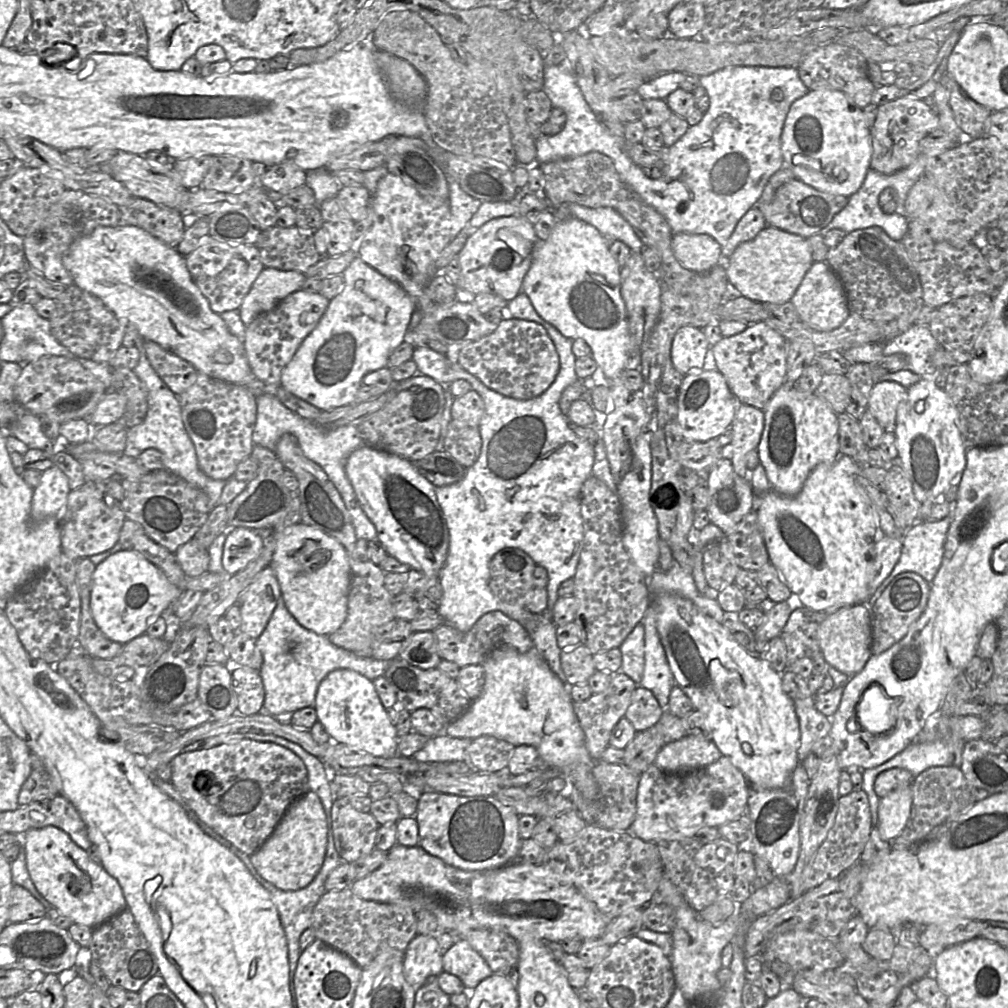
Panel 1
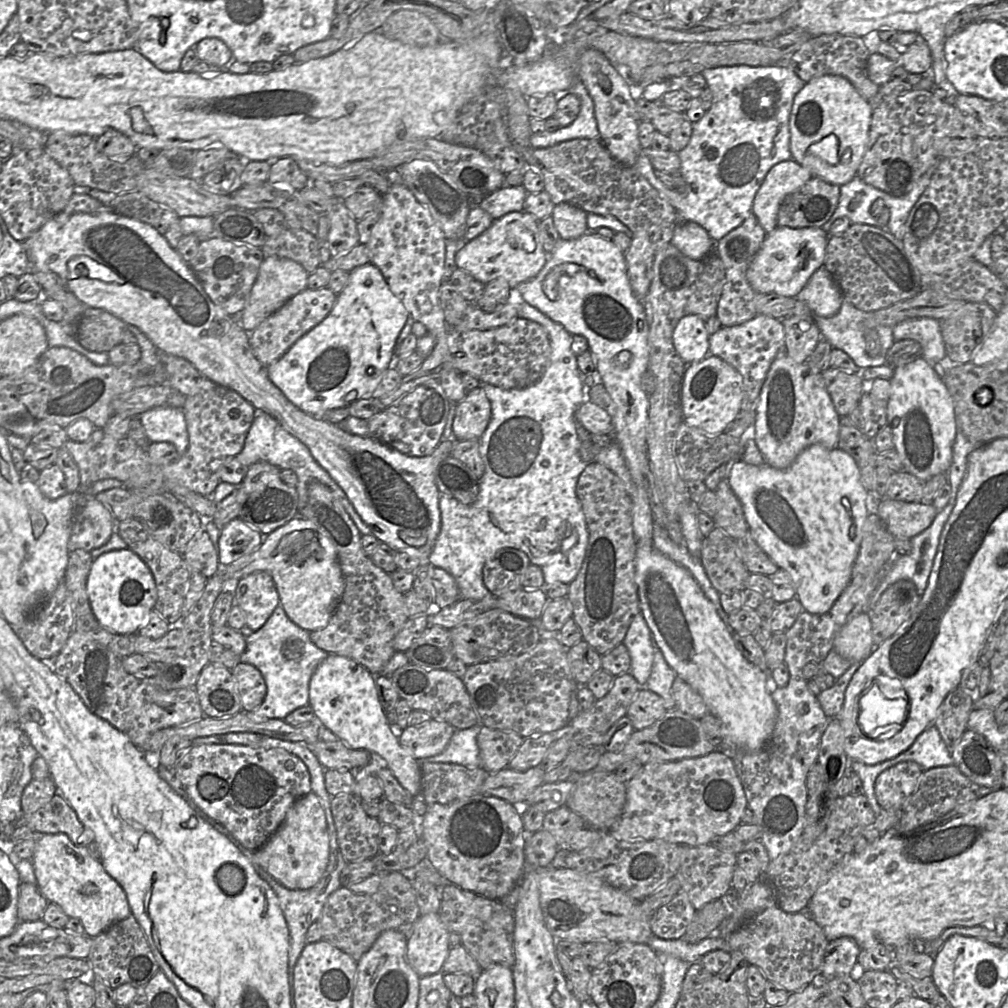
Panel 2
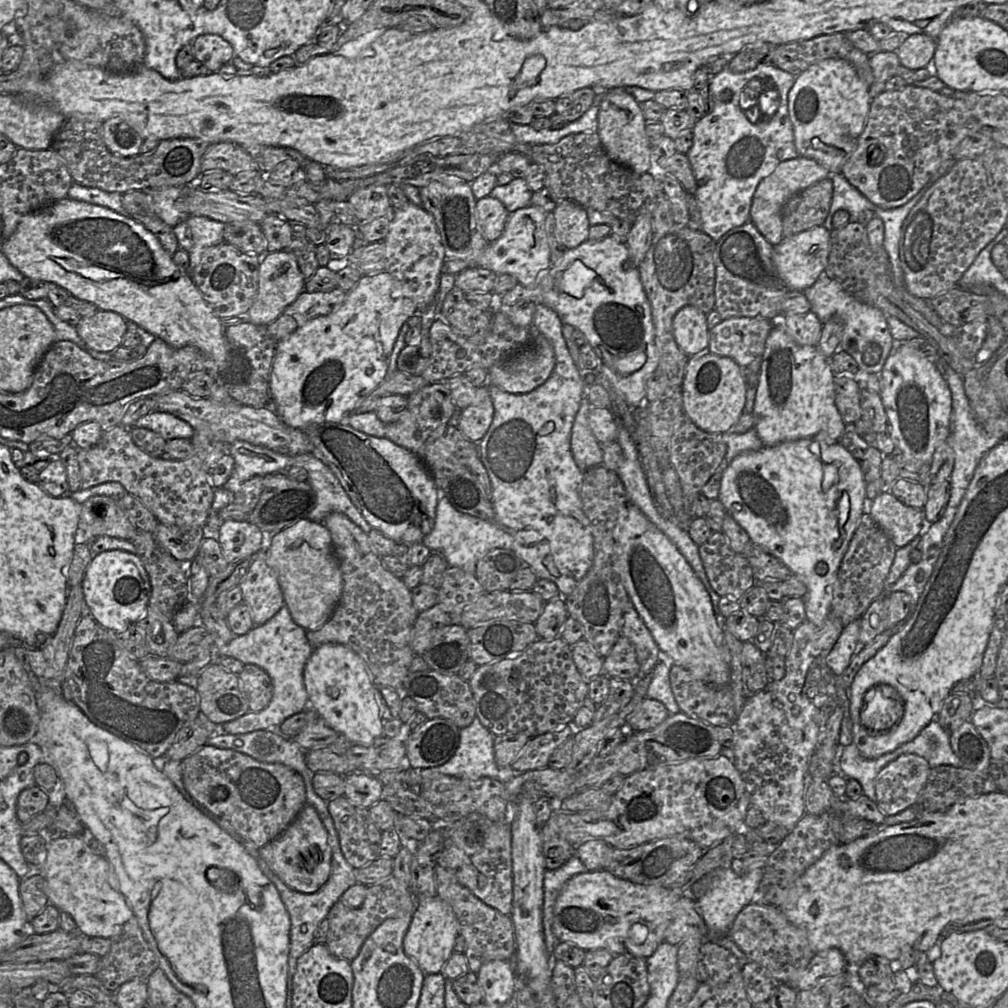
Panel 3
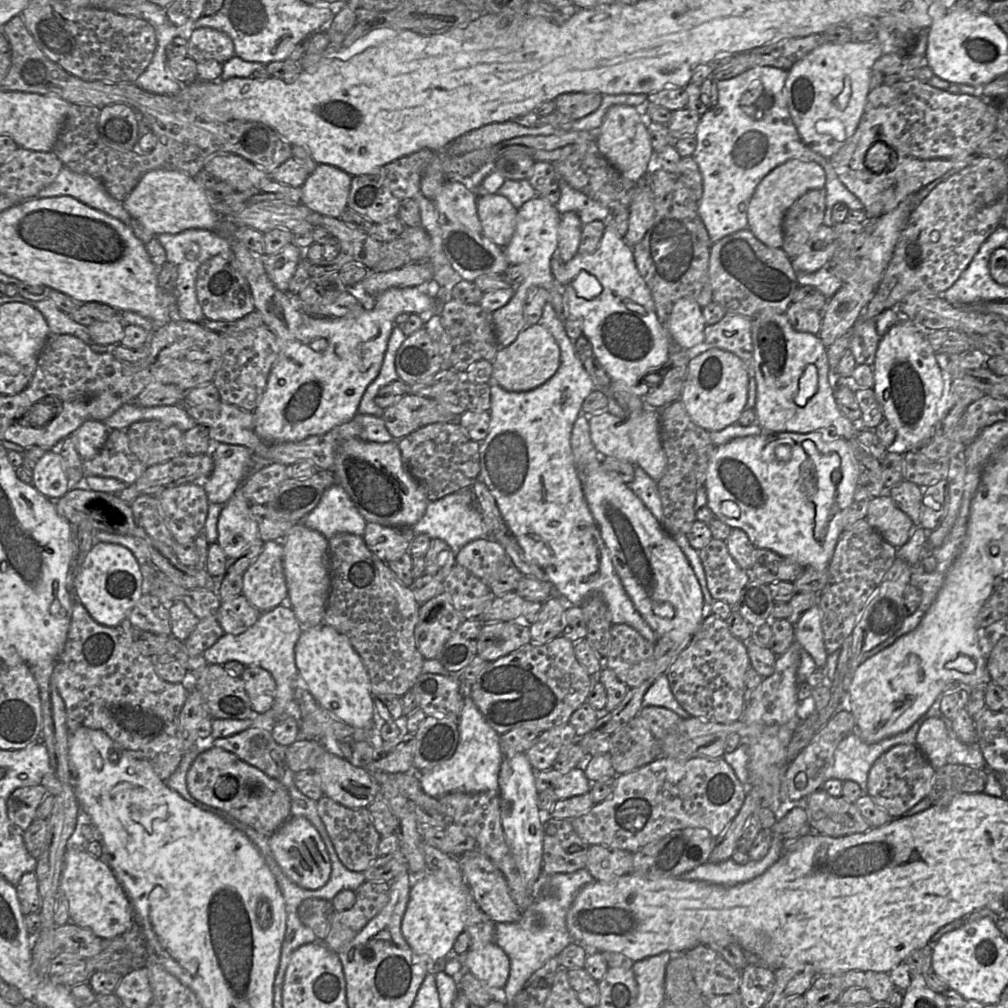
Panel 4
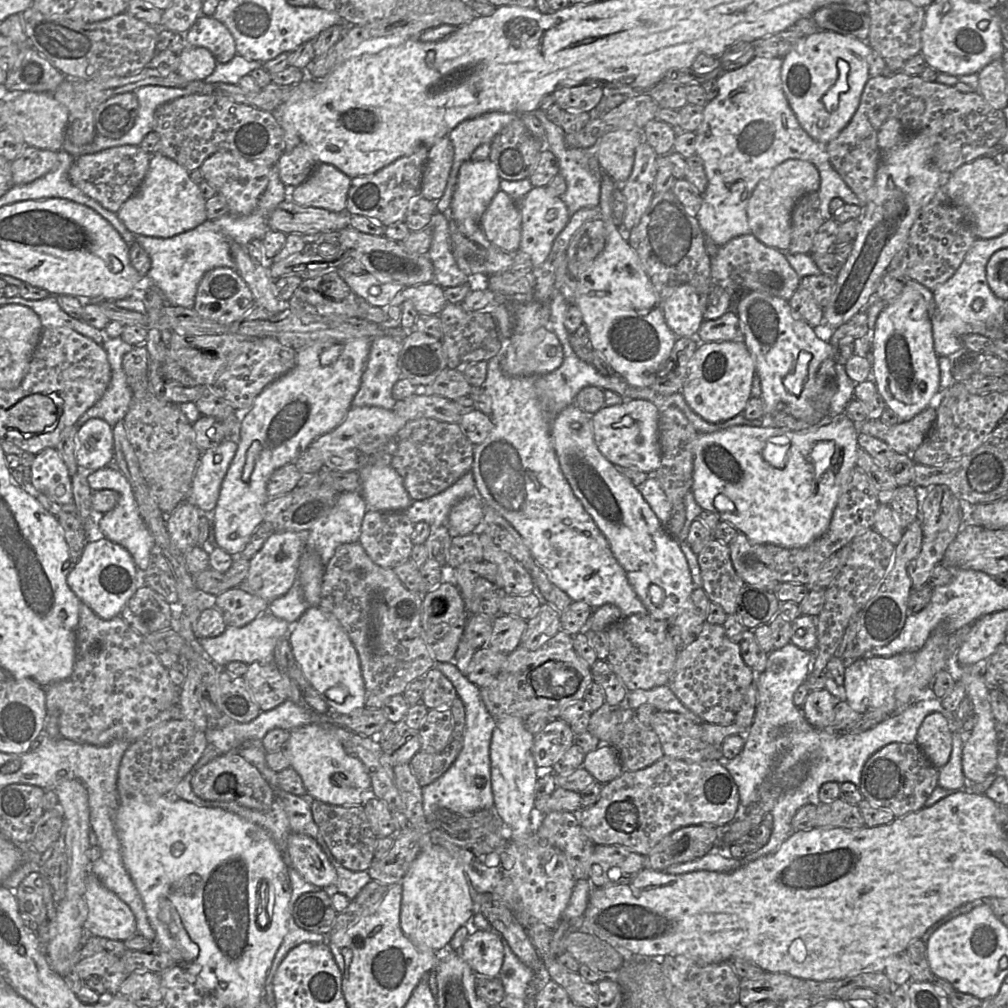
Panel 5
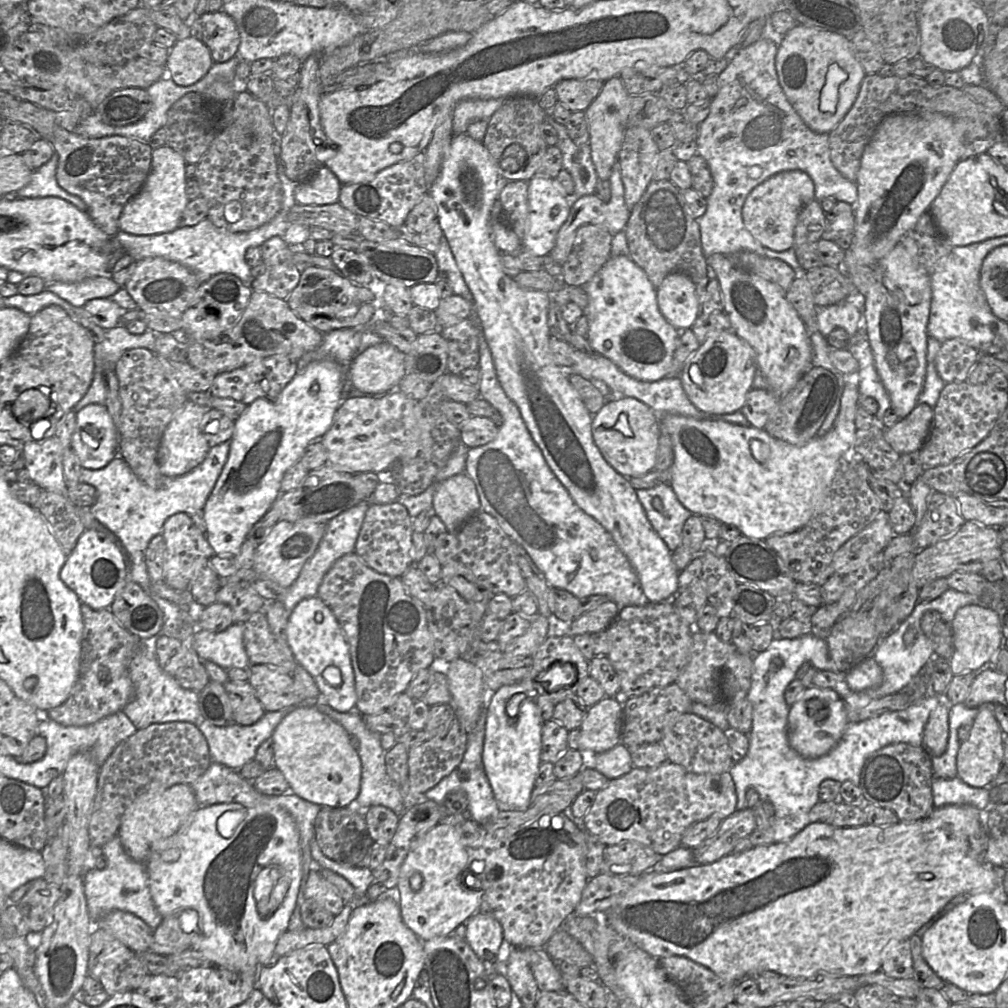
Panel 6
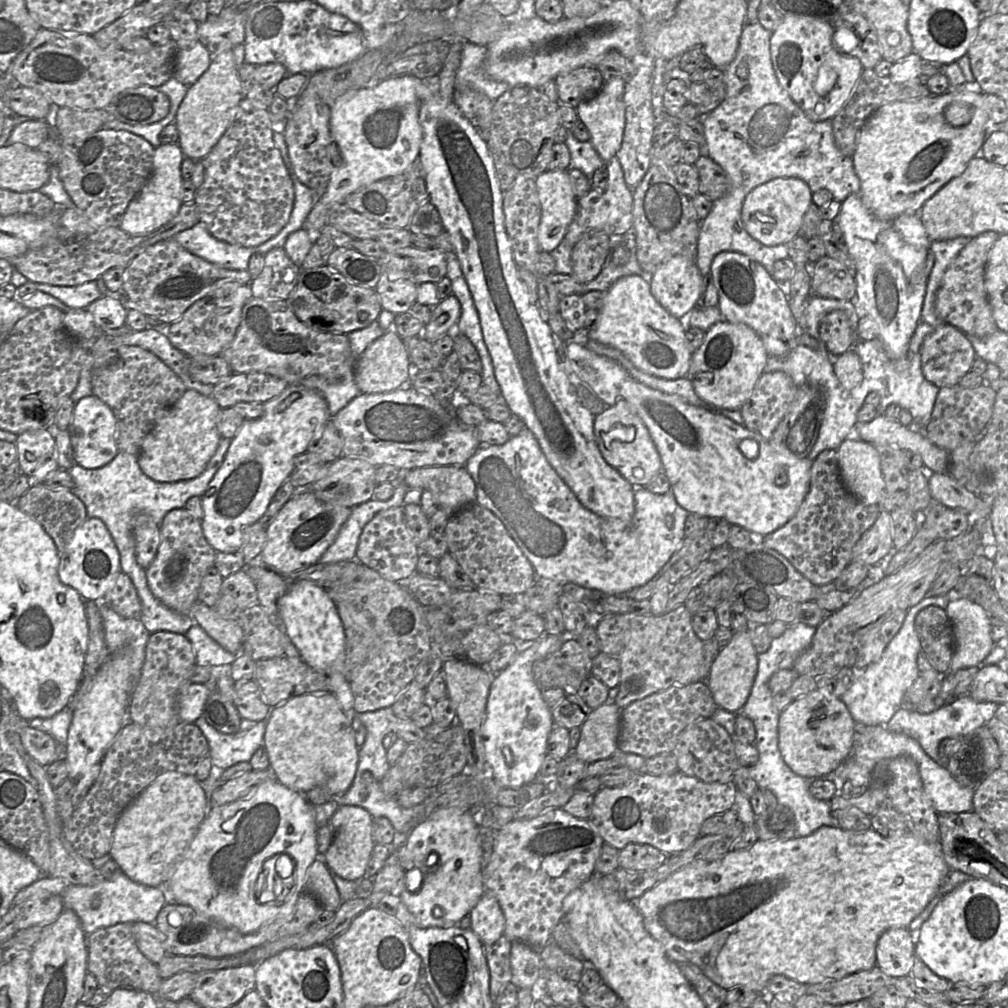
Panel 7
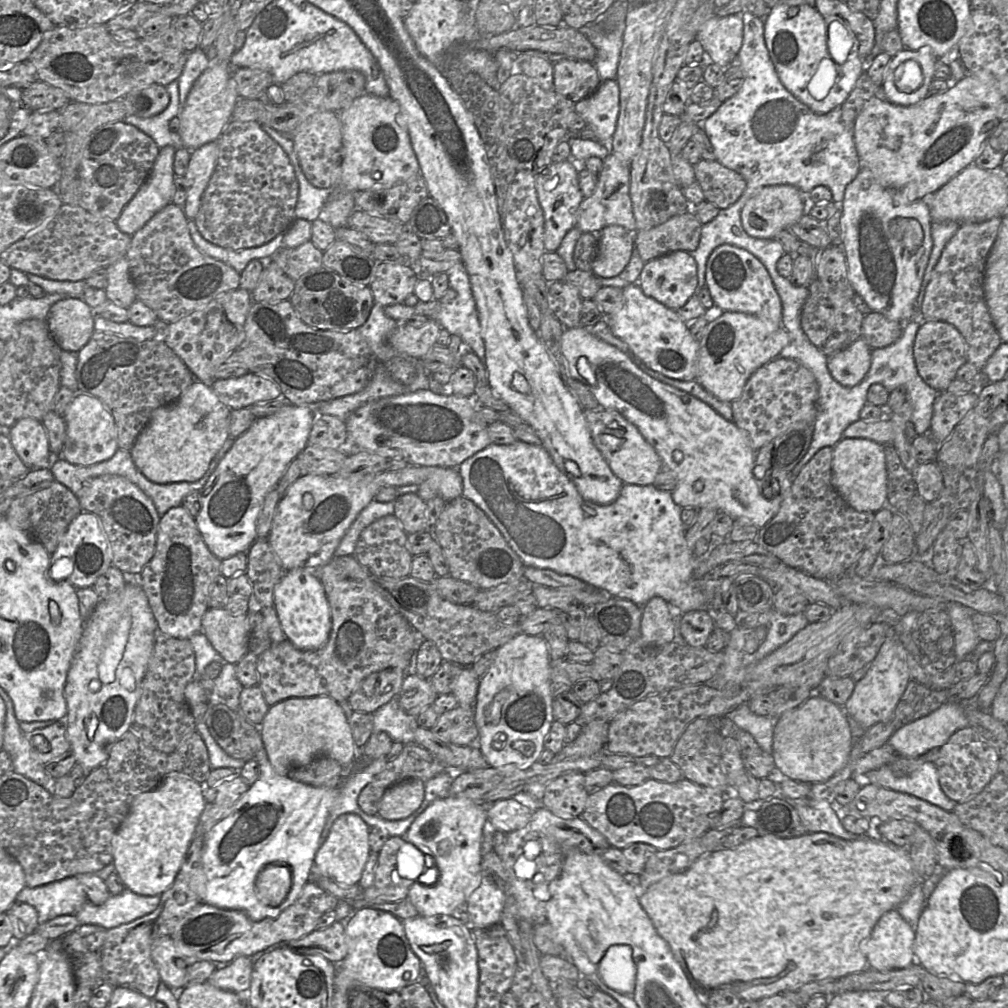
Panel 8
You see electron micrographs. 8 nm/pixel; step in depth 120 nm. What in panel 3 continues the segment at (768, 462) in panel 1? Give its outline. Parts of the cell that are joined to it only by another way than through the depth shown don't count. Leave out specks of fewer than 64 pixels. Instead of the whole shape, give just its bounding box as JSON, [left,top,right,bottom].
[752,325,845,447]

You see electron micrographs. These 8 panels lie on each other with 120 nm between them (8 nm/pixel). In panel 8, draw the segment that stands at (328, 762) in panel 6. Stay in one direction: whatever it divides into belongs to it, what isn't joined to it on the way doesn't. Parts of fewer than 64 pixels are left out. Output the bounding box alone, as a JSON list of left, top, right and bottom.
[260,696,358,776]

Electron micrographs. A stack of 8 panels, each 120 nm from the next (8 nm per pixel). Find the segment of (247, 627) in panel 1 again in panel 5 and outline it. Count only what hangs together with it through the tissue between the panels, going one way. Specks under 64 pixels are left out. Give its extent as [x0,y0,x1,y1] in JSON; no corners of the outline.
[245,531,308,602]

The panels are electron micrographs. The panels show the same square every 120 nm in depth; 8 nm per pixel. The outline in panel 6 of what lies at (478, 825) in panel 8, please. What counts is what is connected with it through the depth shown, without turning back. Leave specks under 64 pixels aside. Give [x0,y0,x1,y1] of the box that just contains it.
[397,822,483,941]

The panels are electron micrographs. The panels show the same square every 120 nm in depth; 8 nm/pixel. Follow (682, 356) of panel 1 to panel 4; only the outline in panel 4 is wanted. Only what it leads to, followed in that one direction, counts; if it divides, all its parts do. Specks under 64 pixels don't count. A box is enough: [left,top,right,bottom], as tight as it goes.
[667,298,706,350]

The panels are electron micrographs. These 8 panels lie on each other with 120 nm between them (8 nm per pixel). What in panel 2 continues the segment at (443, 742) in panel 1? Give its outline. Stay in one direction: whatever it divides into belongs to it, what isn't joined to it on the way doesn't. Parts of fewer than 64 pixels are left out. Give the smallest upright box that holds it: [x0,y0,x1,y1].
[421,725,482,768]

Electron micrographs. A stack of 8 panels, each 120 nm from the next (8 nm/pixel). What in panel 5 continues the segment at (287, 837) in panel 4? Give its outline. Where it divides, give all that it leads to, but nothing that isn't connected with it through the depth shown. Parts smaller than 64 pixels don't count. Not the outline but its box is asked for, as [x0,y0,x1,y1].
[287,832,337,888]

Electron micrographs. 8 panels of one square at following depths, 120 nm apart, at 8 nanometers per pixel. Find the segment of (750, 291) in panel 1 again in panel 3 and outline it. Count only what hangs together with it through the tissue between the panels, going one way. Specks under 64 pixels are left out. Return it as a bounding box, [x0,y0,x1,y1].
[774,225,830,291]

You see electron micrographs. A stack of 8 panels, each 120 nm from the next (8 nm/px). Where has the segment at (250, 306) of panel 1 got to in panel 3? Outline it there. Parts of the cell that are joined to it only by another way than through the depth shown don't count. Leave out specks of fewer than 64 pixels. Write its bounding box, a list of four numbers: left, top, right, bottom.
[247,250,305,325]

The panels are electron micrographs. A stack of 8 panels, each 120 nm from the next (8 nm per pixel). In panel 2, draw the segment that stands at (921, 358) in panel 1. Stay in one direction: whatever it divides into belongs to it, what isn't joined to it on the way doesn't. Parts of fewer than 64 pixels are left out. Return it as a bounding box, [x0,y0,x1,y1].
[893,317,946,366]

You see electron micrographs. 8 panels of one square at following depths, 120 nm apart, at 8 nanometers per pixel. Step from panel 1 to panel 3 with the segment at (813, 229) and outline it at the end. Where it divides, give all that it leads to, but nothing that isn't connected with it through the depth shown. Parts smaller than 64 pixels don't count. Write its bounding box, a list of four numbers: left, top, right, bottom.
[782,177,832,237]

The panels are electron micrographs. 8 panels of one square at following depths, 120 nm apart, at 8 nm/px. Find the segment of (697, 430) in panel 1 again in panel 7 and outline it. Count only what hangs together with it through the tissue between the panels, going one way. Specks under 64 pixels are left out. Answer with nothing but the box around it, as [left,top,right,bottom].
[686,320,768,410]

